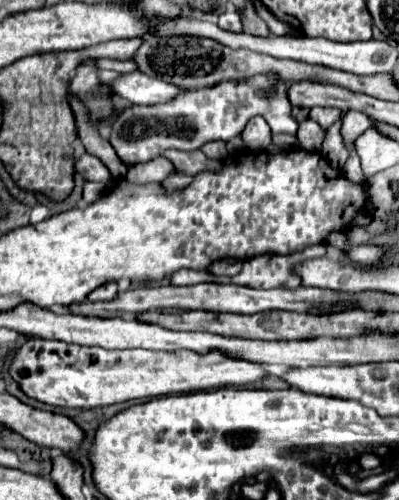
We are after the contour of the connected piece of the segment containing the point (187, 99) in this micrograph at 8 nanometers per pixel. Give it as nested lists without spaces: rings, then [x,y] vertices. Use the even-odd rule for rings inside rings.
[[[258,73],[246,79],[230,79],[220,81],[214,87],[194,89],[178,93],[174,99],[158,105],[130,105],[128,109],[118,111],[112,117],[112,133],[110,143],[116,149],[116,155],[126,167],[134,167],[138,163],[148,163],[162,155],[166,149],[178,151],[196,151],[210,141],[228,141],[244,131],[250,117],[262,115],[268,119],[272,133],[290,133],[300,141],[302,149],[318,151],[326,131],[306,117],[300,127],[298,121],[292,117],[292,105],[286,97],[286,81],[274,73]],[[266,91],[268,97],[260,93]]]

